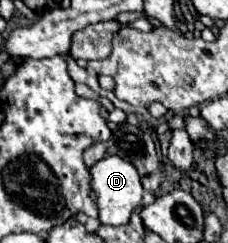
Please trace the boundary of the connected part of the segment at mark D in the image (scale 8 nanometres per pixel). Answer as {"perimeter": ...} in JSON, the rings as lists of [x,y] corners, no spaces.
{"perimeter":[[[109,154],[103,160],[99,160],[97,164],[93,164],[89,168],[89,172],[91,172],[91,192],[93,192],[97,208],[99,208],[101,224],[109,224],[109,226],[127,224],[131,212],[137,206],[141,206],[141,196],[143,196],[143,186],[141,186],[135,164],[117,154]]]}

